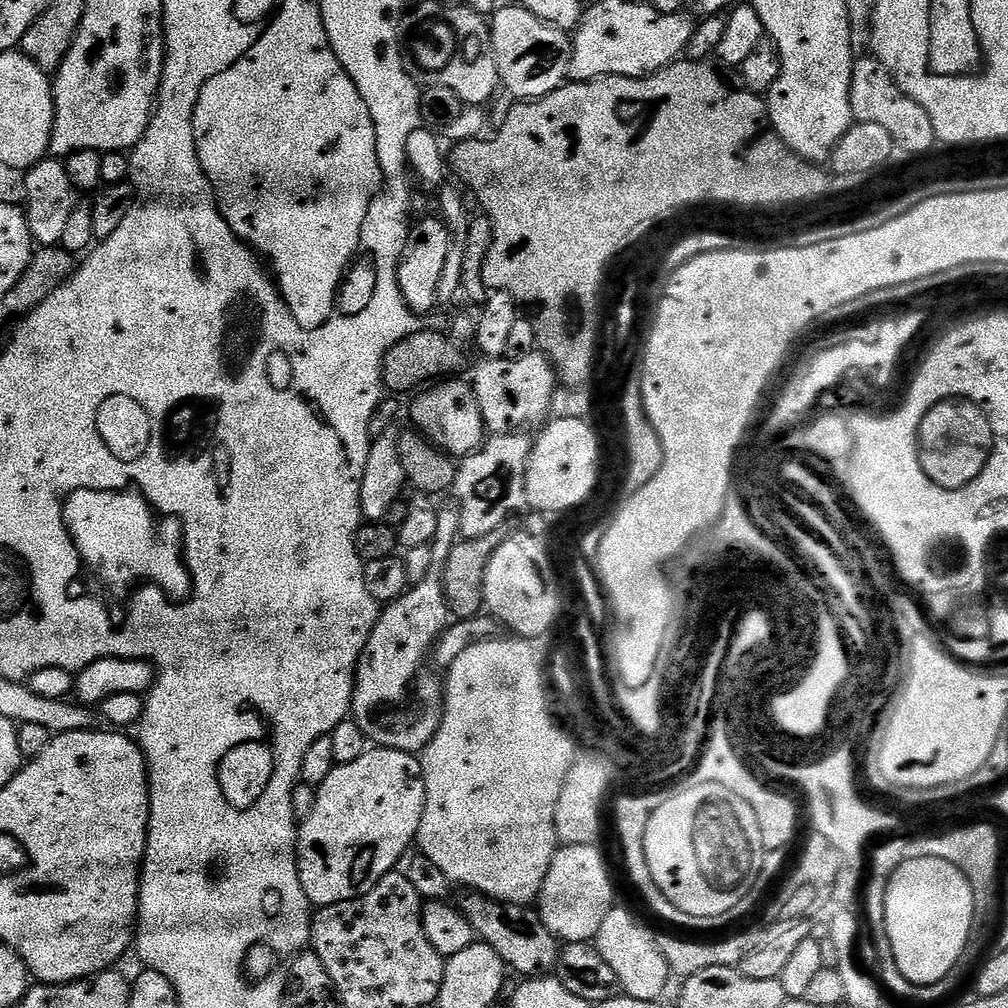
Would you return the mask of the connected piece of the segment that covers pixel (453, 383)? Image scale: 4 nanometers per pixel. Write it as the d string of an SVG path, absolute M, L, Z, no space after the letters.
M448 378L425 387L425 392L412 404L415 431L427 437L441 452L452 458L471 455L486 439L484 419L476 392L467 379L462 379Z

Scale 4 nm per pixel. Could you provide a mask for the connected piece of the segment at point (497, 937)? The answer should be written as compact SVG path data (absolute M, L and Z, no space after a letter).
M472 889L459 894L456 906L470 922L473 933L488 944L511 971L516 970L520 976L533 976L545 975L555 969L560 944L535 909L520 904L502 904Z

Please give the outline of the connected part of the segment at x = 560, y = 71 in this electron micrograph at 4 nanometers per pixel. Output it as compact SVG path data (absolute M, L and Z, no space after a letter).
M513 6L513 8L497 7L490 20L490 31L500 83L503 91L506 90L510 95L516 96L512 98L520 102L537 100L554 90L558 90L569 79L572 66L572 42L569 33L542 22L534 14L530 14L519 6Z

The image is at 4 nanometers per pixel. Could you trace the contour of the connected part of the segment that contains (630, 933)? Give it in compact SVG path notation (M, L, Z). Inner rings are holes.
M620 906L613 907L610 914L606 914L606 922L602 922L602 930L598 930L594 941L596 948L602 954L602 958L606 962L606 966L611 966L614 974L618 974L618 982L620 983L620 991L630 998L638 998L639 1000L655 1000L661 999L660 995L668 988L668 980L670 981L670 973L666 958L662 958L662 950L658 950L658 942L656 941L657 933L651 932L638 917L632 912Z

